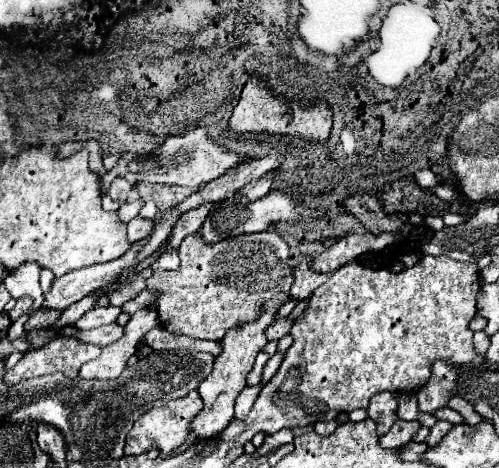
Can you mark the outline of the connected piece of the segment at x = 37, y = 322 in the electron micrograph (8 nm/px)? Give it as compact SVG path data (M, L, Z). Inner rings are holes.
M46 309L46 311L38 311L36 315L30 315L30 319L24 323L24 331L30 333L32 329L44 329L44 327L50 327L52 321L56 321L60 317L60 311L56 309Z

